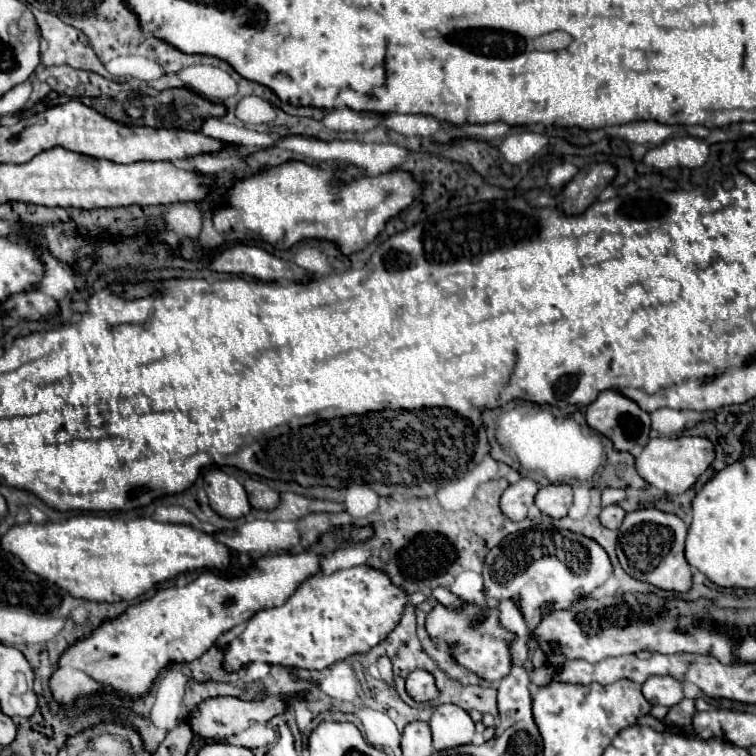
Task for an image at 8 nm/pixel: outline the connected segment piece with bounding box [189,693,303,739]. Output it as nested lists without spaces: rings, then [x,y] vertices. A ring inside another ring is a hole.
[[[303,693],[299,695],[271,695],[267,697],[265,701],[243,701],[243,699],[237,699],[237,697],[215,697],[215,699],[207,699],[199,705],[199,711],[201,715],[199,717],[191,717],[189,723],[191,723],[191,729],[193,733],[201,735],[201,737],[215,737],[215,739],[223,739],[223,737],[229,737],[229,735],[237,735],[241,731],[245,731],[253,721],[257,723],[267,723],[269,719],[277,717],[277,715],[283,715],[291,703],[291,699],[297,699],[301,701],[303,699]]]

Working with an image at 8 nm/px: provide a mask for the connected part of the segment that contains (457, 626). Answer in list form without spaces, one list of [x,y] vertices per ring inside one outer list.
[[[437,603],[427,615],[425,629],[429,637],[437,641],[437,645],[441,645],[459,665],[477,673],[485,681],[501,681],[511,671],[511,643],[517,635],[499,623],[499,611],[495,607],[465,603],[457,609],[447,609]]]

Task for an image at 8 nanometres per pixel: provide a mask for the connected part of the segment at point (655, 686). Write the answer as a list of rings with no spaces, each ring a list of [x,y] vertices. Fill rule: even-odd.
[[[669,675],[649,677],[643,683],[643,697],[653,705],[673,707],[683,699],[683,685]]]

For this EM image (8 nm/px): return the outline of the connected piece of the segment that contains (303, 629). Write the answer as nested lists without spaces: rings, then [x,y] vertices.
[[[357,565],[349,569],[335,571],[331,575],[313,575],[309,577],[297,591],[291,595],[281,607],[271,607],[255,613],[245,631],[235,637],[225,649],[227,671],[239,671],[243,665],[253,661],[265,661],[273,665],[285,667],[301,667],[301,669],[325,669],[335,661],[343,661],[355,653],[367,653],[379,641],[383,641],[401,621],[405,605],[419,605],[429,595],[423,593],[405,593],[401,587],[389,581],[389,575],[371,565]]]

